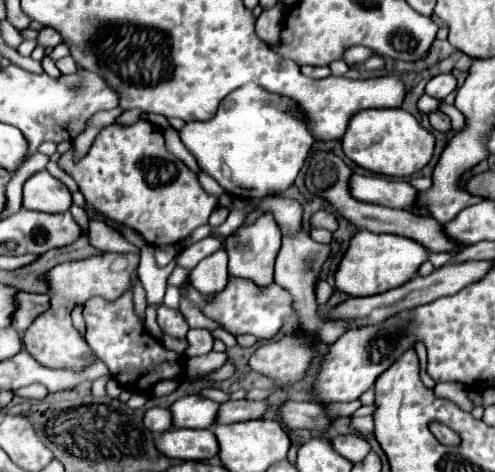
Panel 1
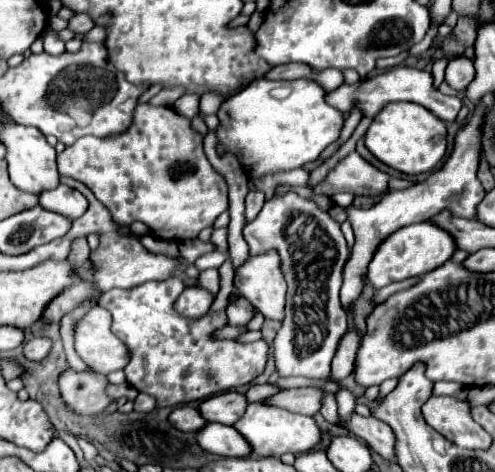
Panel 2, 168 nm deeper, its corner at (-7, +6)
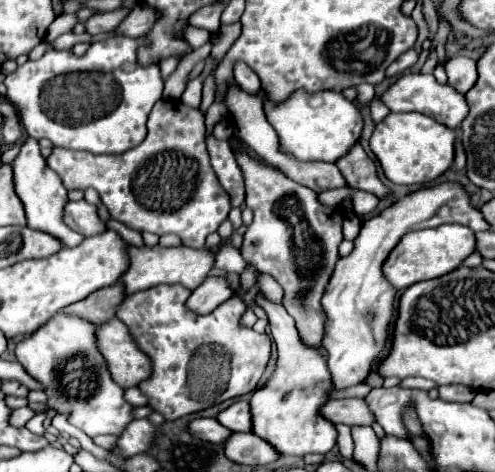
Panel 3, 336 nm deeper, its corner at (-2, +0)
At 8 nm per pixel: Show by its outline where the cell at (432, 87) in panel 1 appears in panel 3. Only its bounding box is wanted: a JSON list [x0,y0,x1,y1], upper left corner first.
[446,56,476,94]

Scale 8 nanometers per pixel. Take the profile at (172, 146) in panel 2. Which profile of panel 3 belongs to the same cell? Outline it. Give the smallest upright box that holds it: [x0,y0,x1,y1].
[48,100,230,248]

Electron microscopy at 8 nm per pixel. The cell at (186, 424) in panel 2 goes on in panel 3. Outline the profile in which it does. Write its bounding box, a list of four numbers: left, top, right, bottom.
[188,418,230,444]

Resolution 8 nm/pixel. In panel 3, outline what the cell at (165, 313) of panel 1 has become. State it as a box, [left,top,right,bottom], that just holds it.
[186,278,232,314]

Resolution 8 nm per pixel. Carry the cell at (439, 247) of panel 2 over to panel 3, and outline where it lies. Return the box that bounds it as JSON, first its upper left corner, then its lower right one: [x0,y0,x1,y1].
[382,224,474,290]

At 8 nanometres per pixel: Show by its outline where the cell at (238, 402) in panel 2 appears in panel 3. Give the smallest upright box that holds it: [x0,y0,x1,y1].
[216,400,250,432]

